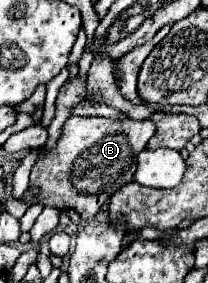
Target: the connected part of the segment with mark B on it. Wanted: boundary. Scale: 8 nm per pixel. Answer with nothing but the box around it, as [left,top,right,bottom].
[31,116,155,220]

